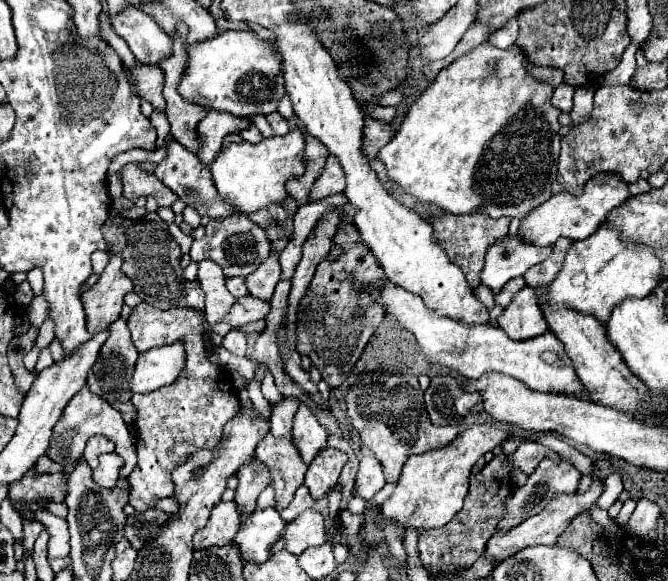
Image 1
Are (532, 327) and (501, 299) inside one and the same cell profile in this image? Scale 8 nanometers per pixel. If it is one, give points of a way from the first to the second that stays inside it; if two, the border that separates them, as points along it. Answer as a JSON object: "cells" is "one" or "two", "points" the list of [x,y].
{"cells":"two","points":[[505,308],[508,307],[508,305],[510,305],[512,299],[514,299],[514,295],[516,295],[518,291],[521,291],[525,286],[527,286]]}

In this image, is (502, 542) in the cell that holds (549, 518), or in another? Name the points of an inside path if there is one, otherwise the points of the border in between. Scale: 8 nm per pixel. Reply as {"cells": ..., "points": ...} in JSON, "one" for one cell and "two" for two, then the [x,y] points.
{"cells":"one","points":[[527,534]]}

